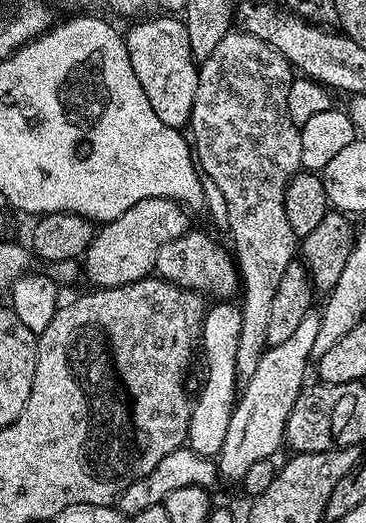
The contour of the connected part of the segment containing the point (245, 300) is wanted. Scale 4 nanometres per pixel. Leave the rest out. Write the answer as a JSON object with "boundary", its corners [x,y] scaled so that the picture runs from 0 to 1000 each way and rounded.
{"boundary":[[[658,59],[617,63],[612,75],[601,75],[601,84],[579,96],[579,105],[568,105],[568,113],[546,119],[541,128],[536,197],[525,197],[514,254],[525,264],[525,291],[538,321],[560,338],[579,342],[590,358],[601,358],[612,388],[623,388],[615,436],[628,438],[628,453],[639,459],[634,484],[656,528],[664,625],[656,629],[653,663],[645,669],[645,713],[648,727],[661,732],[689,725],[730,665],[743,572],[754,572],[754,549],[765,549],[776,518],[787,518],[809,491],[809,455],[776,403],[787,350],[825,323],[814,256],[820,241],[798,235],[798,220],[787,220],[787,166],[803,157],[806,145],[806,134],[776,113],[776,105],[765,105],[765,98],[699,75],[699,67]]]}

